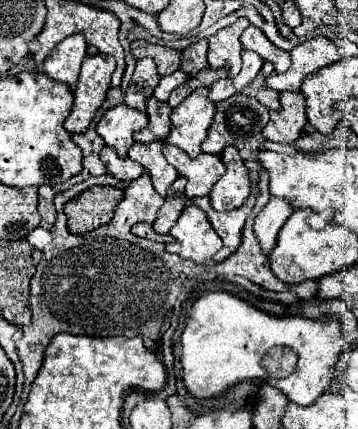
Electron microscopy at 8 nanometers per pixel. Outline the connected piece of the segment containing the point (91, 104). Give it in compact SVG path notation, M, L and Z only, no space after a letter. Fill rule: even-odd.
M88 55L82 63L82 71L80 71L80 77L78 77L78 85L74 89L74 107L72 107L72 113L70 117L64 121L64 129L68 133L84 133L88 129L88 125L92 123L92 117L94 113L100 109L100 105L104 103L106 99L106 91L110 89L110 75L116 67L116 61L114 57L110 55Z

